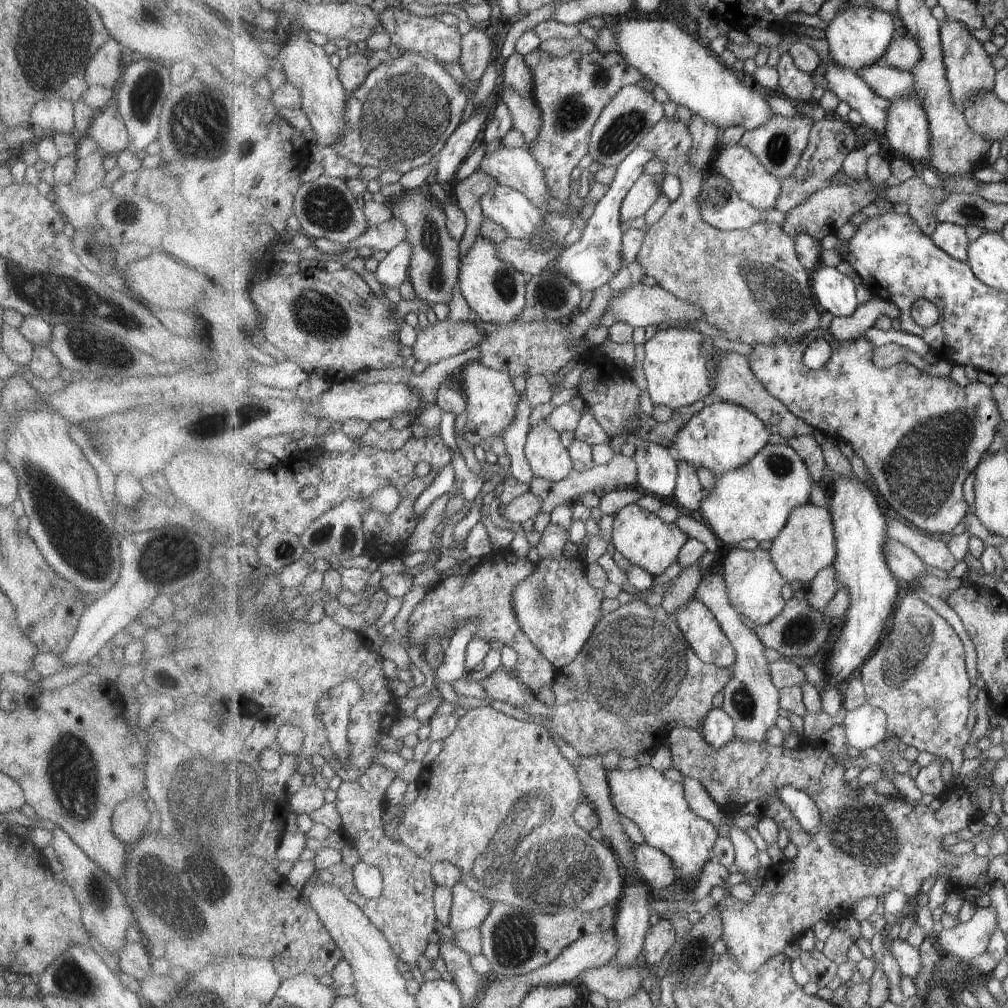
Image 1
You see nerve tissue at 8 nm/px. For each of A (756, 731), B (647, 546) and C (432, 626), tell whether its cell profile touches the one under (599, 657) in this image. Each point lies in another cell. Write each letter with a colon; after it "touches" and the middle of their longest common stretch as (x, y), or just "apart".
A: touches (729, 680)
B: apart
C: touches (525, 685)

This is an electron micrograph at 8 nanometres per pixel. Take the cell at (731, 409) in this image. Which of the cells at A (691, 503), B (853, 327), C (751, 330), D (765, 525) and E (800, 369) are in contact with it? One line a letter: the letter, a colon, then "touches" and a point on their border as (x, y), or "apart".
A: touches (688, 462)
B: apart
C: apart
D: touches (743, 464)
E: apart

